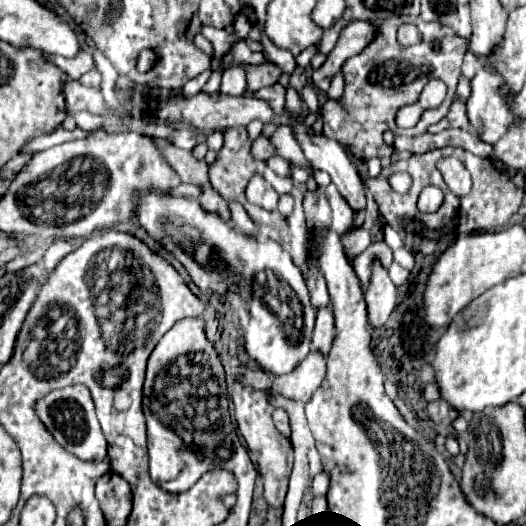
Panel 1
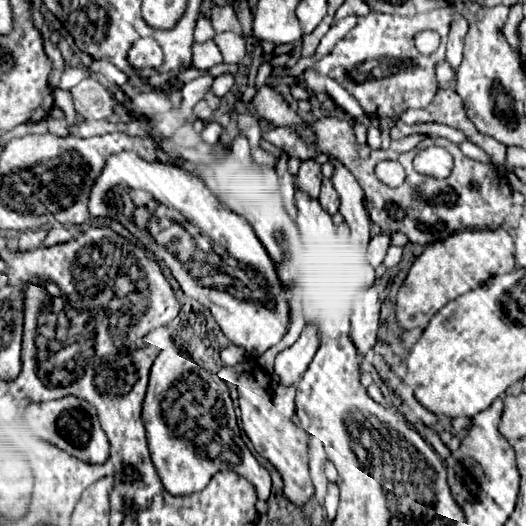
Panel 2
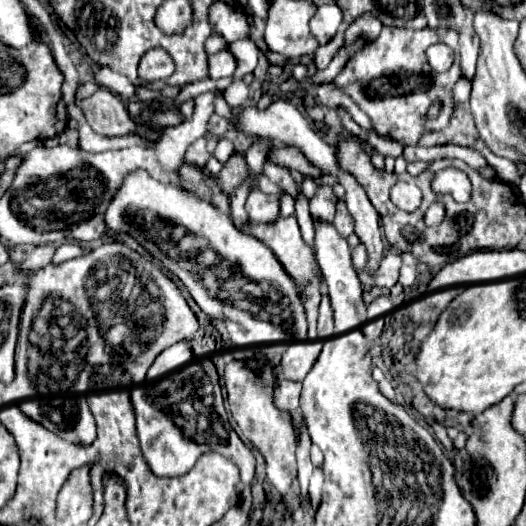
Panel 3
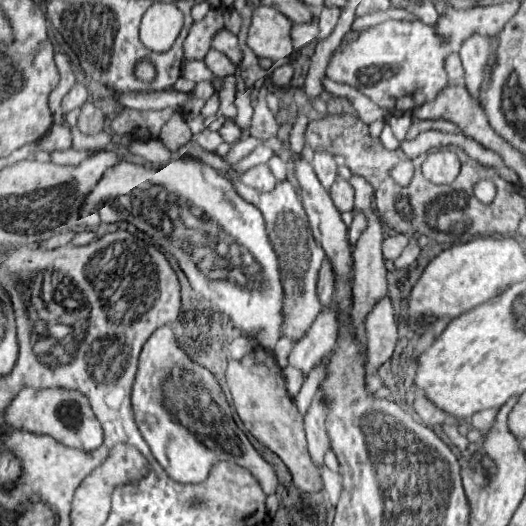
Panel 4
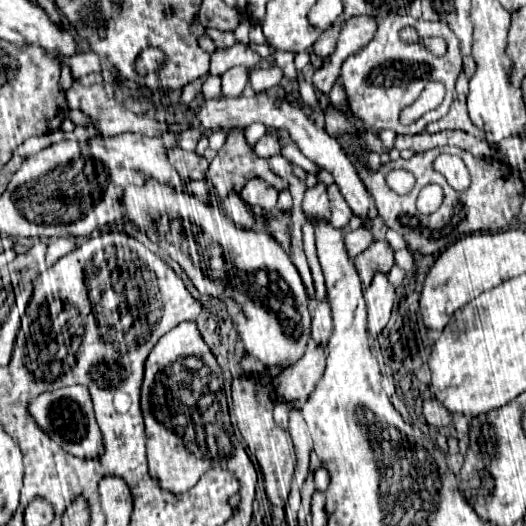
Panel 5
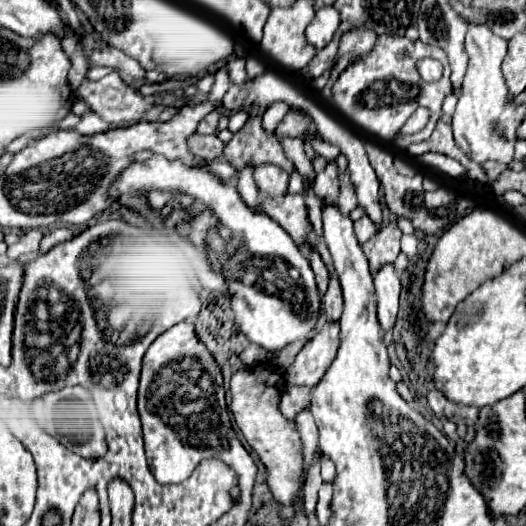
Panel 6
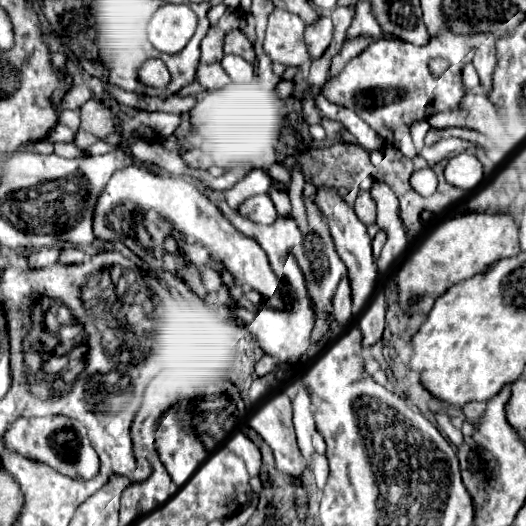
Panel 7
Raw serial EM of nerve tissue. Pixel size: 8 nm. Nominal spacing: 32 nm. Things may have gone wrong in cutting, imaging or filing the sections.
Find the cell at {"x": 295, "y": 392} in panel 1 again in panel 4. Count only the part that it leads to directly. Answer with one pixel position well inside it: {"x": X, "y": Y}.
{"x": 310, "y": 353}

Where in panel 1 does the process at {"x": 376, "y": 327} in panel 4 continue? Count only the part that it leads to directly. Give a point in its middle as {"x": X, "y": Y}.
{"x": 381, "y": 297}

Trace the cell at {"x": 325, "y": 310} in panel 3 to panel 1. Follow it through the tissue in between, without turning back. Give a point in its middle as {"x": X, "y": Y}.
{"x": 323, "y": 335}

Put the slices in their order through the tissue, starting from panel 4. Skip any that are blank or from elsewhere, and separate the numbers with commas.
4, 7, 2, 3, 6, 5, 1

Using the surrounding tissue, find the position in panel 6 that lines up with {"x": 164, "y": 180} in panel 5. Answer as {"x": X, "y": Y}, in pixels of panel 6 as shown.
{"x": 175, "y": 163}

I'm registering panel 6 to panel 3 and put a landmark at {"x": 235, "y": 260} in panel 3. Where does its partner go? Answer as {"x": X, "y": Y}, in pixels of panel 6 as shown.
{"x": 240, "y": 231}

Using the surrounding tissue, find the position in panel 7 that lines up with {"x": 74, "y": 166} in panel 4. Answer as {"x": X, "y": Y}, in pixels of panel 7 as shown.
{"x": 80, "y": 161}

